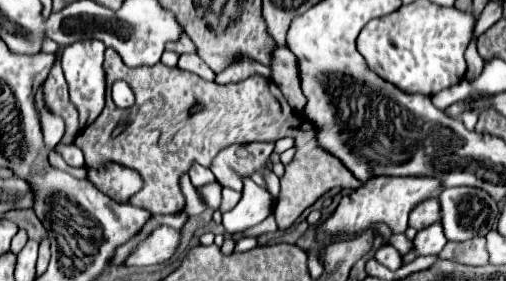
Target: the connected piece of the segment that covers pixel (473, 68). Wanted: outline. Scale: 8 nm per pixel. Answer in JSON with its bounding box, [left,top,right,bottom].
[465,42,483,80]

